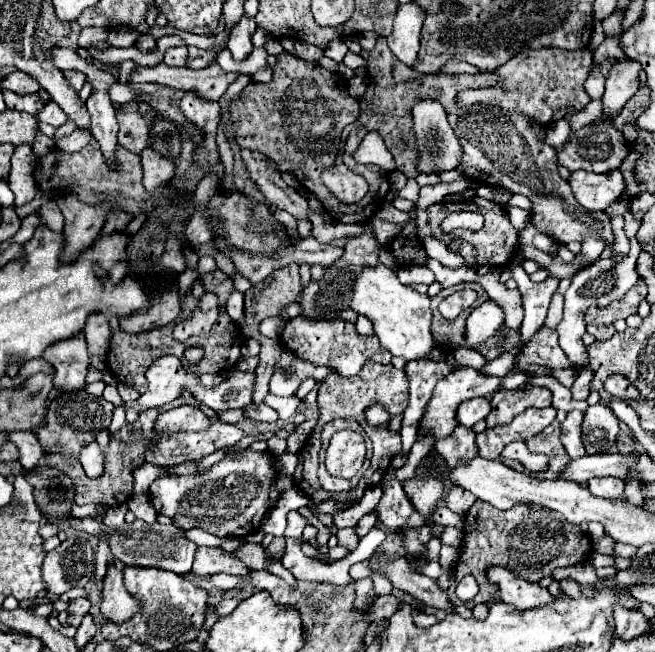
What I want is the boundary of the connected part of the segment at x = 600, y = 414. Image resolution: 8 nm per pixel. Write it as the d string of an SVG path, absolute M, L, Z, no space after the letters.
M602 404L588 406L582 422L582 442L588 454L608 452L618 438L620 426L616 414Z

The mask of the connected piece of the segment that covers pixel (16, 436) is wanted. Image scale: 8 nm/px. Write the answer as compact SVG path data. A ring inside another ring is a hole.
M12 432L8 434L8 438L18 446L18 452L20 452L18 462L22 464L22 468L26 468L26 472L32 472L32 468L36 468L36 464L44 456L44 450L40 442L36 440L36 434L34 432Z

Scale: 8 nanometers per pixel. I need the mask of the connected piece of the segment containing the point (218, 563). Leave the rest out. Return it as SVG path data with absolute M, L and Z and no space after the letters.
M200 546L198 548L198 560L194 560L194 574L202 574L202 576L210 576L216 572L228 572L228 574L244 574L250 568L240 562L234 554L224 552L222 548L206 548Z

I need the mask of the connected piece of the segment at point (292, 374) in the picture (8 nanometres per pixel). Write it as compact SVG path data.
M282 348L280 360L276 364L276 372L270 380L270 394L294 396L304 378L312 376L314 380L324 380L324 376L330 376L330 372L332 372L332 368L328 368L328 366L312 368L312 364L292 356L292 352L284 352L284 348Z

